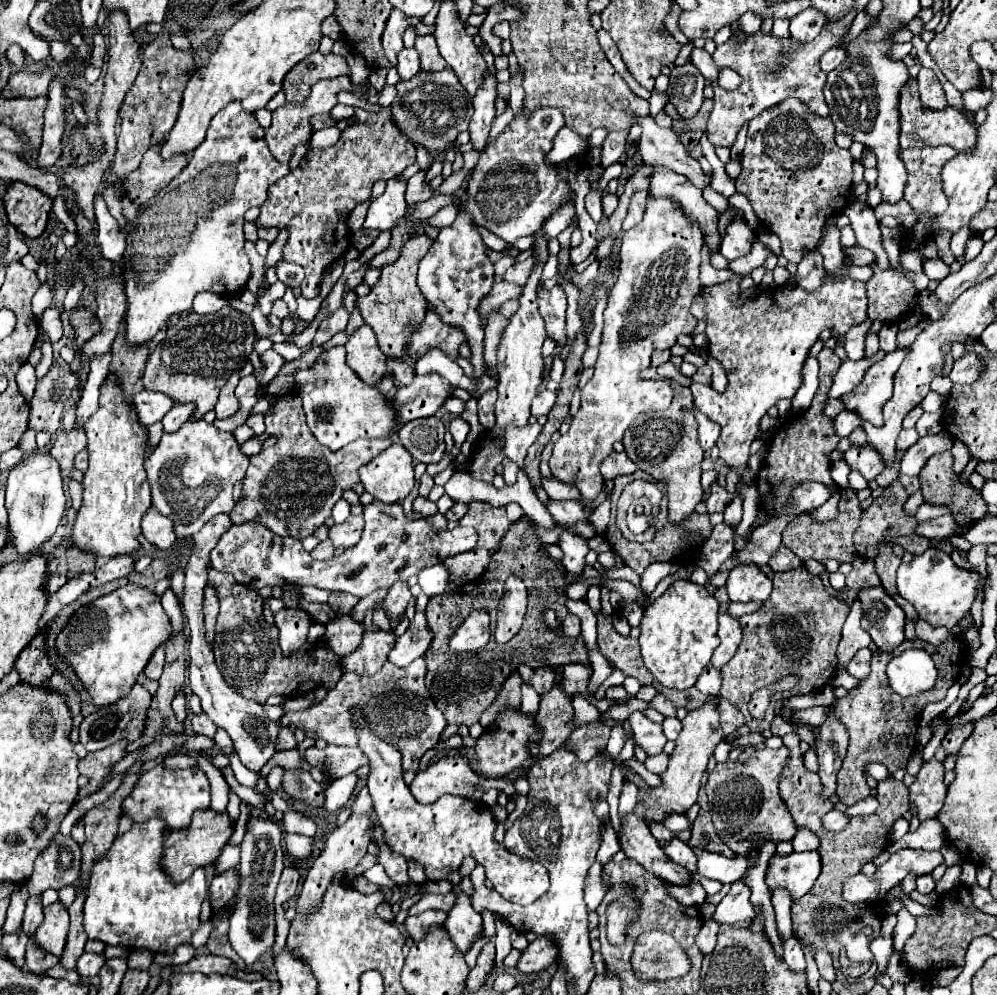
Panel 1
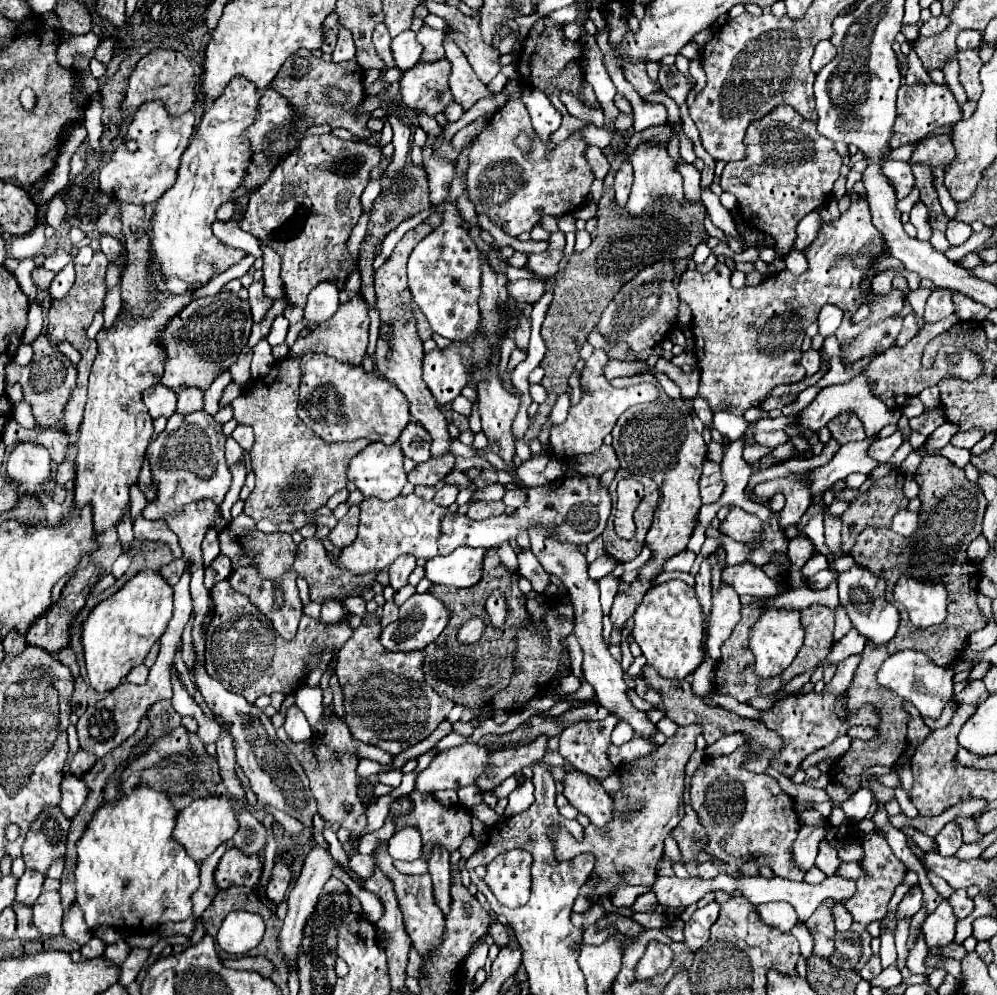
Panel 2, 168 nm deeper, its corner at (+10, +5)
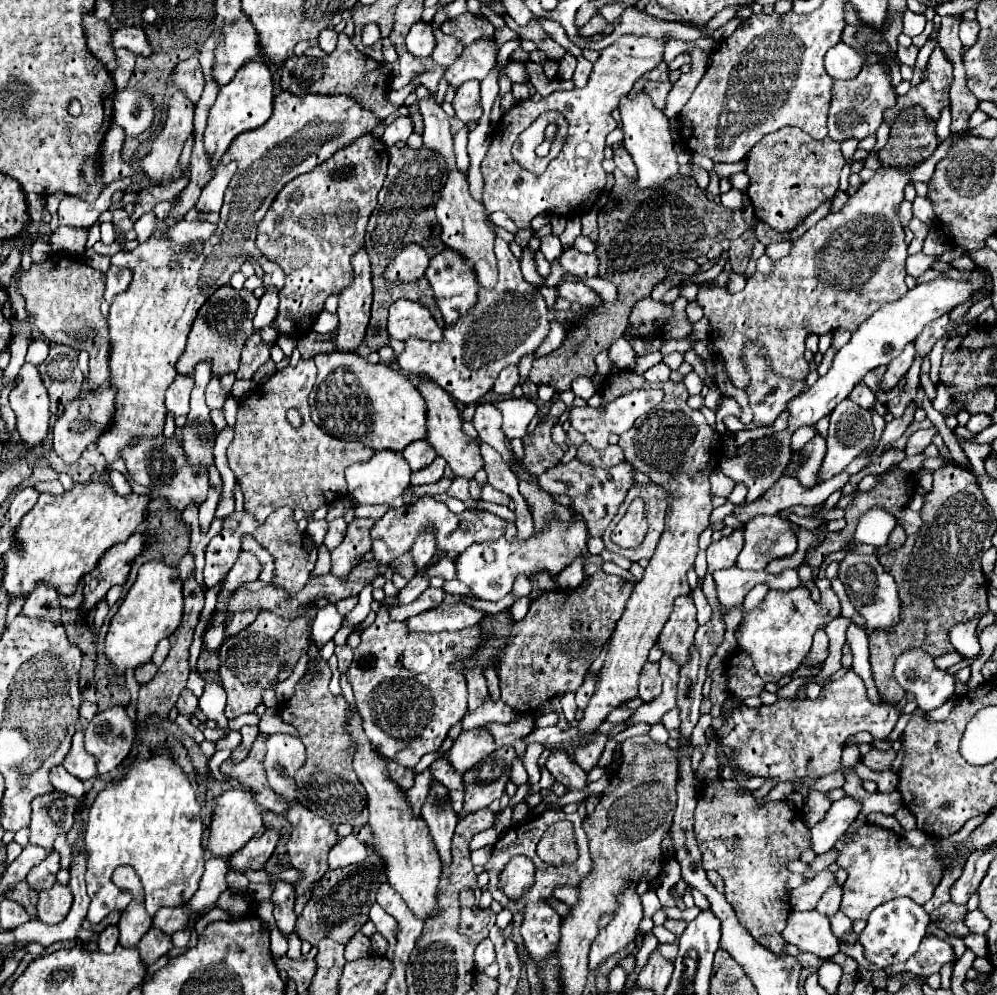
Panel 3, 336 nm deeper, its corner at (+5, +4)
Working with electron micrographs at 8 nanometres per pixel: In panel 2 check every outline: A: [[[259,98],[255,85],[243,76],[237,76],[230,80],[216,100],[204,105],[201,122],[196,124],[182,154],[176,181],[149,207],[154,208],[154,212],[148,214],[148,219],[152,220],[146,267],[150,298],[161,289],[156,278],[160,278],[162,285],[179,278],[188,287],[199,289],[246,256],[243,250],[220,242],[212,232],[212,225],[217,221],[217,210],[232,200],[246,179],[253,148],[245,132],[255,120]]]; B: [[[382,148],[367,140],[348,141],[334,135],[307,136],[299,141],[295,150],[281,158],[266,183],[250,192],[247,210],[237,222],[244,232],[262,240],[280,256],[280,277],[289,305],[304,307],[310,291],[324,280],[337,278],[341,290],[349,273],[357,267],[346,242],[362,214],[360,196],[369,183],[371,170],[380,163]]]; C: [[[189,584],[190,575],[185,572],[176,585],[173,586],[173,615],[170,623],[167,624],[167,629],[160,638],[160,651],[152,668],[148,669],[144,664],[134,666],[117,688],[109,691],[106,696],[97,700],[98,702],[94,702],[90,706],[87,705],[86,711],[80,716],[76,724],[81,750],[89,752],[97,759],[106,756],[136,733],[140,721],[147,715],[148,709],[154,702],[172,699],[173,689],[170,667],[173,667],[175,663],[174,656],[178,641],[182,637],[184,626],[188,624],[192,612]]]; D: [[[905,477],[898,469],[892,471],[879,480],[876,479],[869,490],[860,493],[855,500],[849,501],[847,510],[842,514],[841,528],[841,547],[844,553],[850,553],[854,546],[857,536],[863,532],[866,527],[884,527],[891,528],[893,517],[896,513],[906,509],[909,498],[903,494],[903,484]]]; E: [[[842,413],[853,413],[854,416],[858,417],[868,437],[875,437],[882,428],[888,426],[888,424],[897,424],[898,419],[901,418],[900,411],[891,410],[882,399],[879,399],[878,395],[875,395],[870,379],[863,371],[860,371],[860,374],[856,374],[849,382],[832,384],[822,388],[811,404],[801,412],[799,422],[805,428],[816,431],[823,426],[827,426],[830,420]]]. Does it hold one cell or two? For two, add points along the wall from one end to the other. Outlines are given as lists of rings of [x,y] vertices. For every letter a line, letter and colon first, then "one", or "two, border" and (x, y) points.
A: one
B: one
C: two, border (149, 669), (143, 684), (131, 683), (125, 680)
D: one
E: one

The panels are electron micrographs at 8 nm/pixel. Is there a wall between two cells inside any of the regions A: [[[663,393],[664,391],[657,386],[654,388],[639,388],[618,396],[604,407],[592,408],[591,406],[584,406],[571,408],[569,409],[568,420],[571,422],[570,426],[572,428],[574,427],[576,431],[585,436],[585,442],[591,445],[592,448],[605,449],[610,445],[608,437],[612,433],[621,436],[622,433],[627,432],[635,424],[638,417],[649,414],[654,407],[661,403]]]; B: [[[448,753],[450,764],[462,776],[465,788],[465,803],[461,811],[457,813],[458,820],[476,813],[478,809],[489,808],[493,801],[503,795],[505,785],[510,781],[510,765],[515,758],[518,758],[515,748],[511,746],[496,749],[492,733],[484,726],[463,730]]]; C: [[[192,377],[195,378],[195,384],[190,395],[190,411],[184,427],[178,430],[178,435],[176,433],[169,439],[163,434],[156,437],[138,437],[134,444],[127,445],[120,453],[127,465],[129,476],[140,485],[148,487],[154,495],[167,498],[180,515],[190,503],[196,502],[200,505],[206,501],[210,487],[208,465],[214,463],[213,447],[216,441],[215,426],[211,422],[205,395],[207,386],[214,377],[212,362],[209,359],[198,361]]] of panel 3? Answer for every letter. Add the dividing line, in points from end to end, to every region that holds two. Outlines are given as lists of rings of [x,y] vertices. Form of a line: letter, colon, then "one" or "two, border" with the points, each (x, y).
A: one
B: two, border (496, 749), (478, 762), (461, 775)
C: two, border (178, 434), (179, 443), (186, 456), (192, 462), (202, 465), (207, 470)

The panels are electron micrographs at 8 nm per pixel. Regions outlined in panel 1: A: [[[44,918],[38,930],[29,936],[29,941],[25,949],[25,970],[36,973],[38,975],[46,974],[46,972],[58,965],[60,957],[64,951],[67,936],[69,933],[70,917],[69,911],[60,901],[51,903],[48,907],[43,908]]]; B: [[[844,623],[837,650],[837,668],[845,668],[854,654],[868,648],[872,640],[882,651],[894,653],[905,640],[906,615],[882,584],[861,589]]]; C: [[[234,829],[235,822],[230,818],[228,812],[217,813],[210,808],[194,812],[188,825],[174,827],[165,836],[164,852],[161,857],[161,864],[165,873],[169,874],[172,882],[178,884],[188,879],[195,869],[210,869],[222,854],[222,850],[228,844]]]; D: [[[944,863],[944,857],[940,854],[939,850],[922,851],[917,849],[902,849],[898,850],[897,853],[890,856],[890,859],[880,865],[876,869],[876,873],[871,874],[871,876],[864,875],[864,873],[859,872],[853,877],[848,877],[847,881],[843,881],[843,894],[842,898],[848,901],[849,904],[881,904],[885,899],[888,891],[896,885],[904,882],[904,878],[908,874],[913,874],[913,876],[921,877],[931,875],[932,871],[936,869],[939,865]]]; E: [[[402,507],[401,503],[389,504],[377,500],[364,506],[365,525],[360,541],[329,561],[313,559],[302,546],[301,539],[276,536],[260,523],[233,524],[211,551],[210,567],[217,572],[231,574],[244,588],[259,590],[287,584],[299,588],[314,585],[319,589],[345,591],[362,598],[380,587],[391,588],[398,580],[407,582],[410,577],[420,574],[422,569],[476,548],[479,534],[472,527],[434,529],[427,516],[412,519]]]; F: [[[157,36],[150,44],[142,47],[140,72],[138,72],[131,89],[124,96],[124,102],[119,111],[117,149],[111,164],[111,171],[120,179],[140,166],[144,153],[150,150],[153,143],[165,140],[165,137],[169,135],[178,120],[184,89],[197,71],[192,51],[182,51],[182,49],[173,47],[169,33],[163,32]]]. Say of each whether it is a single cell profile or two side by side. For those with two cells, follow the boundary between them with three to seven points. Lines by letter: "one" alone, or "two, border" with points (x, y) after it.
A: two, border (33, 934), (35, 941), (42, 948), (59, 957)
B: two, border (857, 600), (862, 612), (860, 626), (871, 639)
C: one
D: one
E: one
F: one

